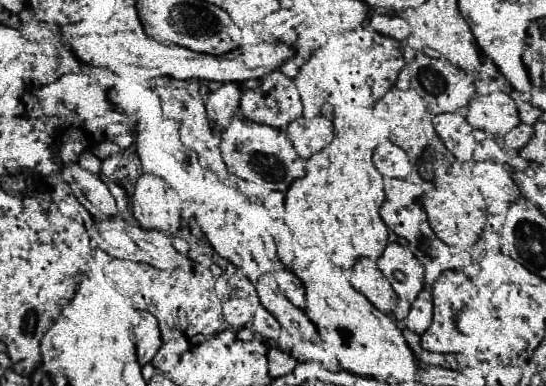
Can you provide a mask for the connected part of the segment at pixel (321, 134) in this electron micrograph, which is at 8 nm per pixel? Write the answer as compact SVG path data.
M317 115L311 119L307 119L307 117L295 119L293 123L287 125L285 131L287 131L291 143L295 145L297 153L303 159L307 159L315 151L327 147L333 139L333 123L323 115Z

